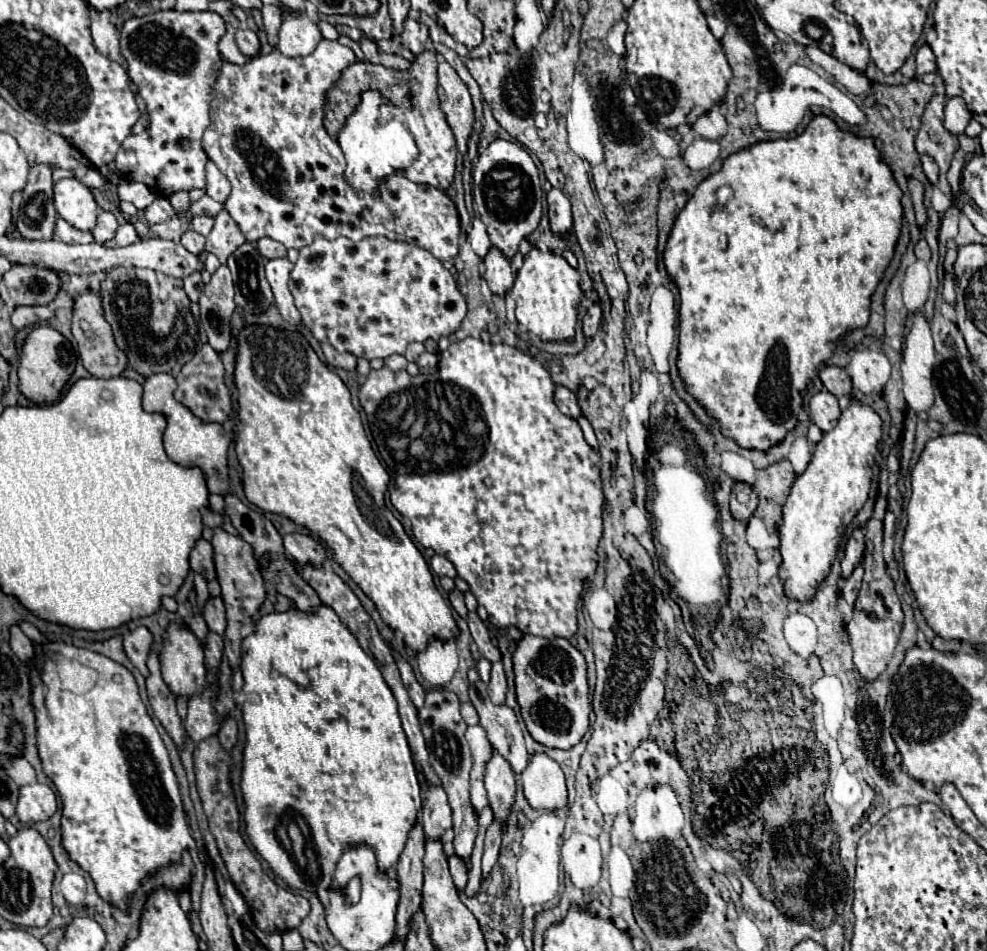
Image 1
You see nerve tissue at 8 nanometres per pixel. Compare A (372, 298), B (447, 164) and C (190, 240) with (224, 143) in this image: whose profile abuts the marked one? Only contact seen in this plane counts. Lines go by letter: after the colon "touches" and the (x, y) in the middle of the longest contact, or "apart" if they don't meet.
A: touches (374, 235)
B: touches (325, 101)
C: apart

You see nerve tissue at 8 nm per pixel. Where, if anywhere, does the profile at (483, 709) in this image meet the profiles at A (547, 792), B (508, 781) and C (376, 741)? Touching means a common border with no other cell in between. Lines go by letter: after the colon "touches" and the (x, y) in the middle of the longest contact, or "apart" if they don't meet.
A: touches (525, 766)
B: touches (505, 760)
C: apart

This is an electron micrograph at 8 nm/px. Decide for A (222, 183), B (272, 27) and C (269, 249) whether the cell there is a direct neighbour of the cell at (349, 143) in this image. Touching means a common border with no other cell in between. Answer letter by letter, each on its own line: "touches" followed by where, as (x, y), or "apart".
A: apart
B: apart
C: apart

